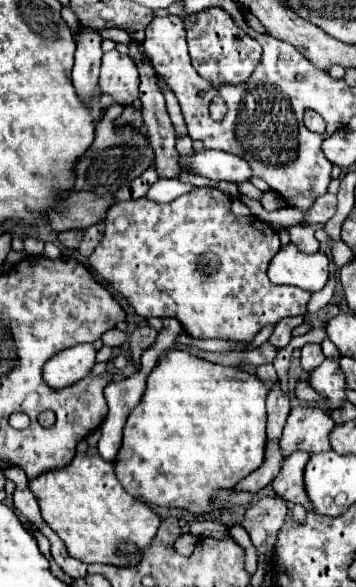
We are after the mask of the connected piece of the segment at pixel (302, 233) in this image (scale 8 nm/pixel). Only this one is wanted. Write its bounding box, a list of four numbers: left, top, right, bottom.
[285,224,324,253]

